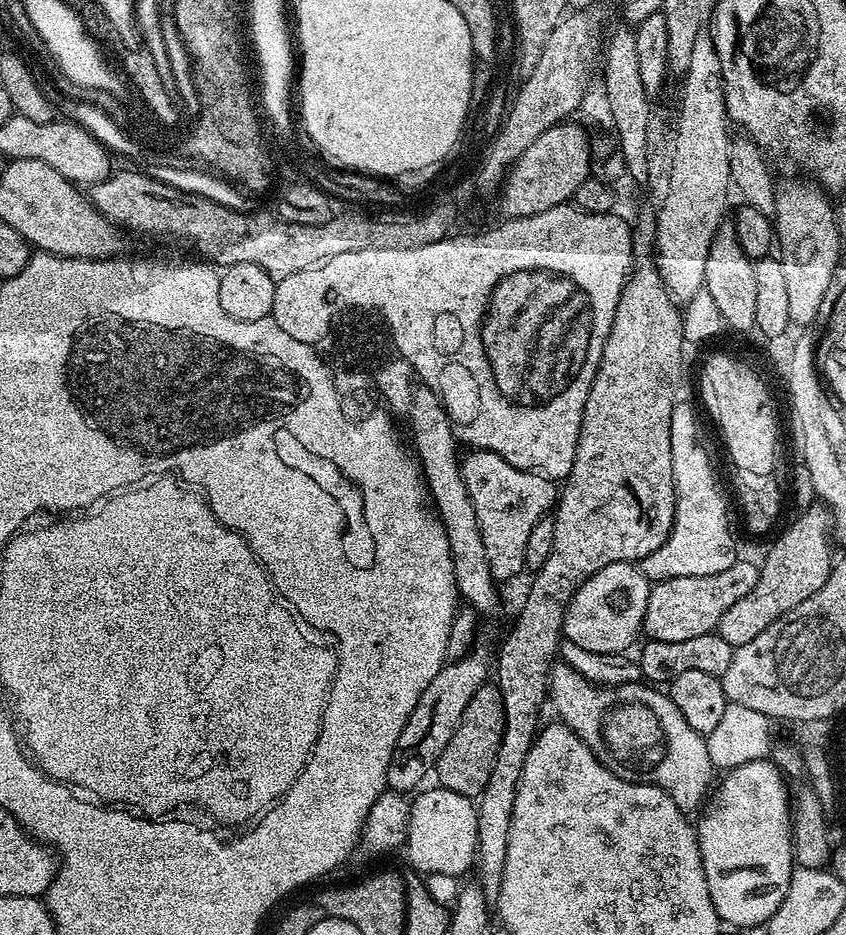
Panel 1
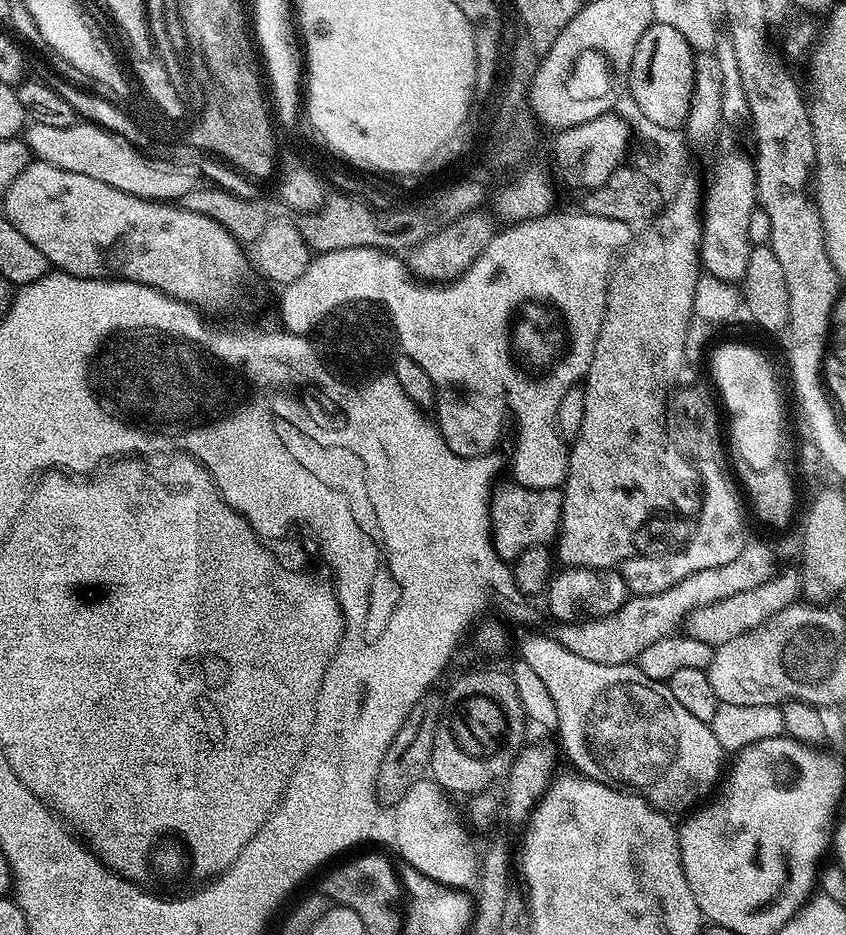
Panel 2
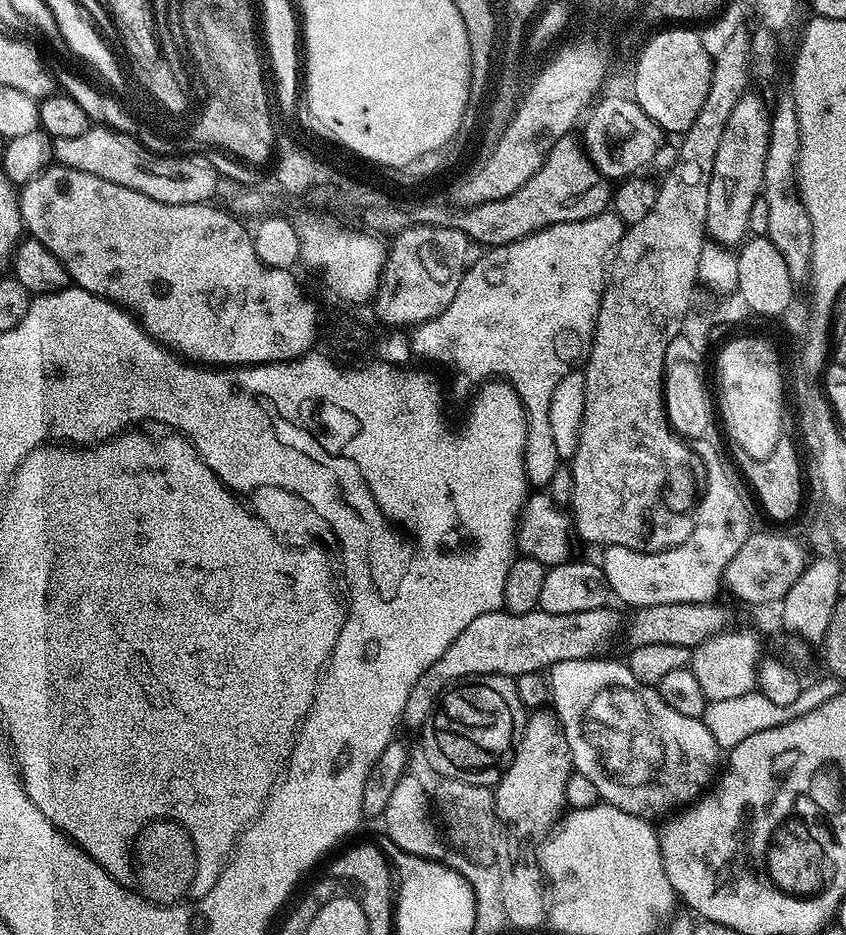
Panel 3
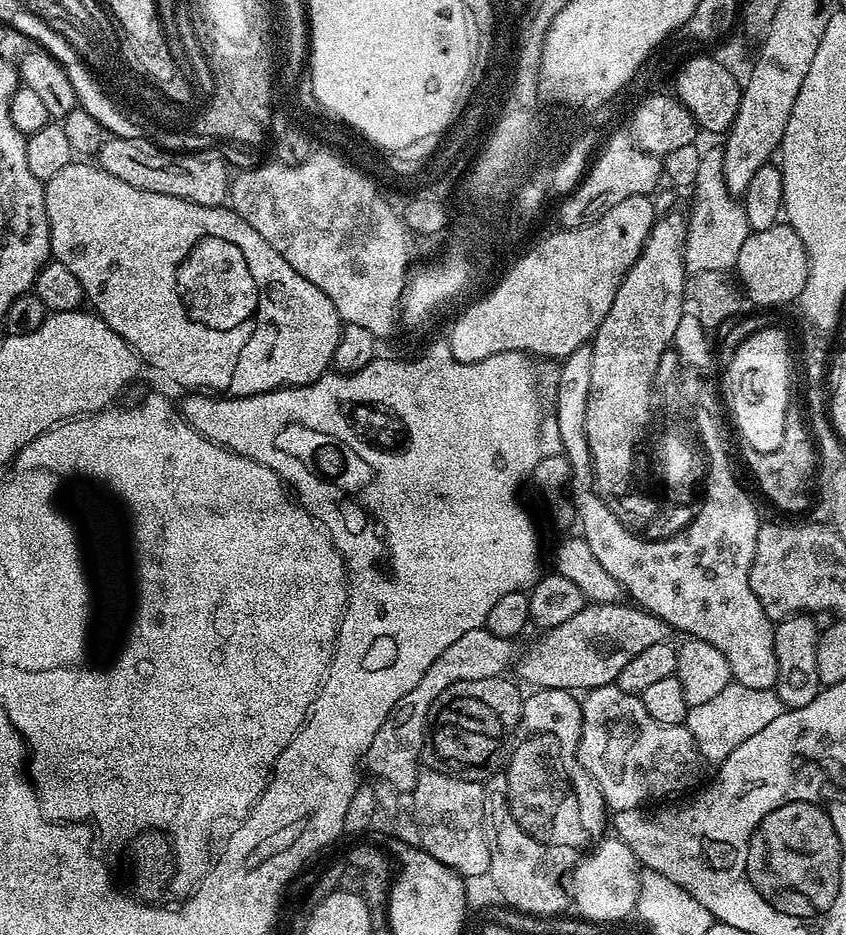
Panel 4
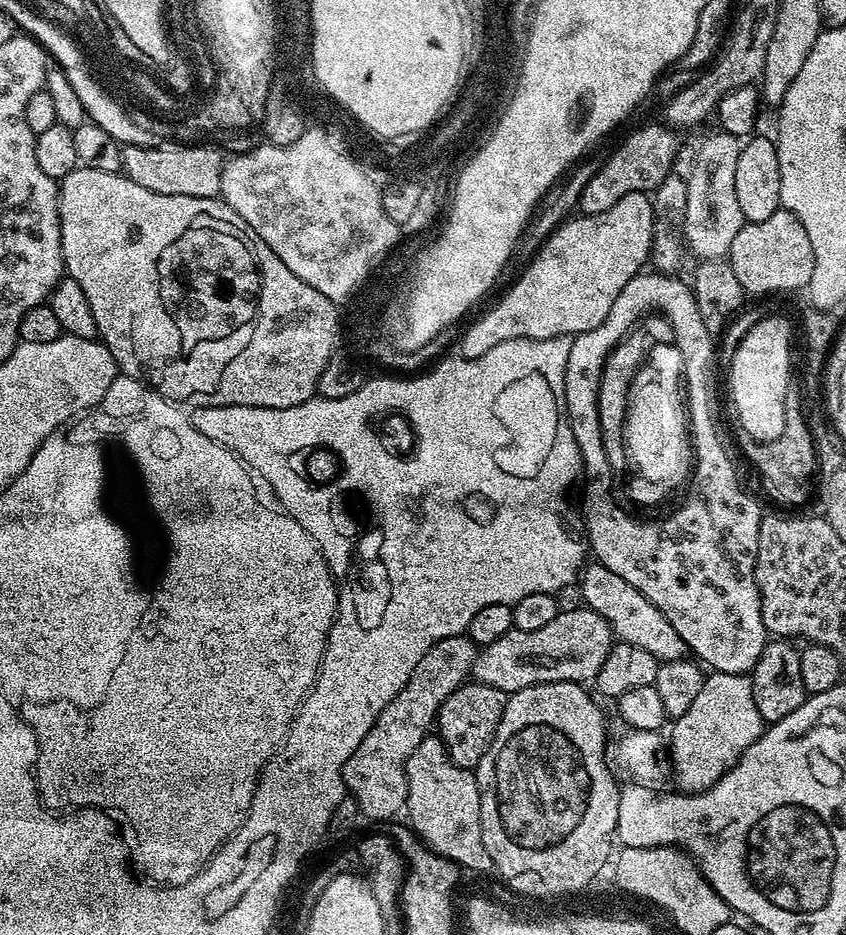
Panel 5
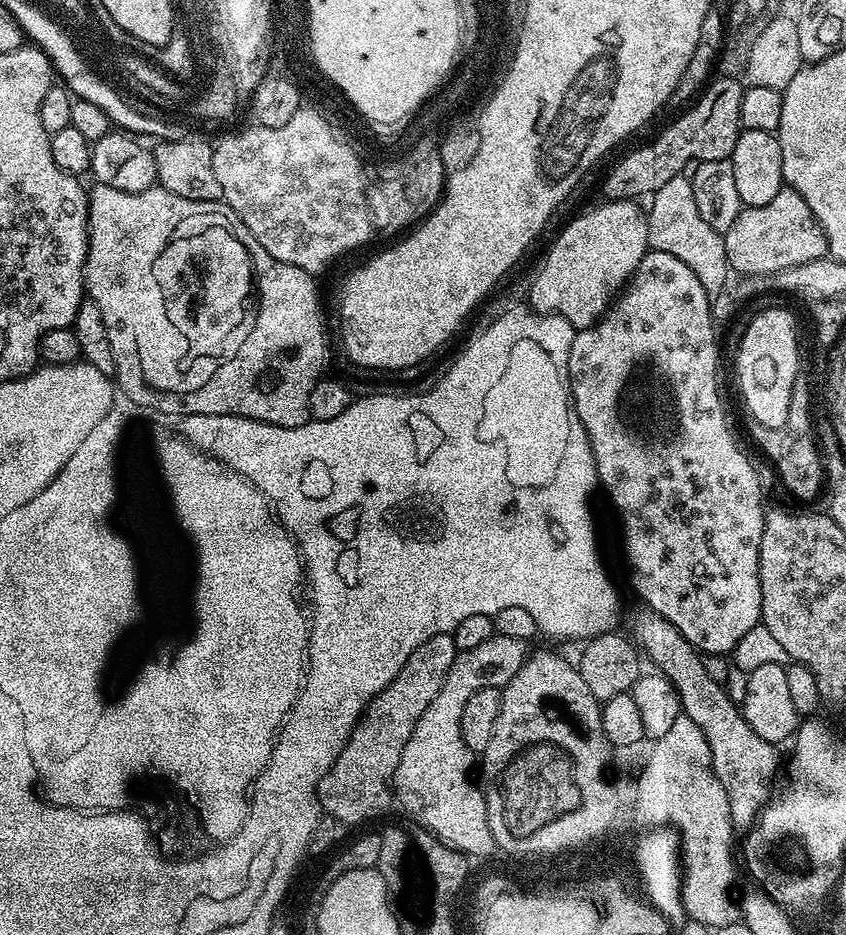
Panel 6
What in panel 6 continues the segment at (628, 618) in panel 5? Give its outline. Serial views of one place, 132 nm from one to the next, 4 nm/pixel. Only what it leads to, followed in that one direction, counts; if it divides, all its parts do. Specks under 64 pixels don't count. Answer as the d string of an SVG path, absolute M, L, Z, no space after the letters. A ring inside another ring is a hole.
M644 606L641 609L641 612L636 612L632 616L631 639L647 659L648 656L652 659L652 664L656 667L653 669L659 675L665 676L675 686L683 715L688 716L690 722L694 722L694 726L698 726L698 730L702 730L712 751L712 773L718 778L718 782L722 782L722 790L726 790L726 798L730 802L732 823L737 829L747 829L773 795L772 779L775 778L776 771L779 768L781 771L782 768L782 756L780 760L779 754L776 753L779 752L777 745L758 738L758 734L754 734L754 730L750 730L743 711L737 707L732 697L722 687L721 681L709 674L705 661L702 659L701 653L696 651L696 647L673 624L666 622L651 608Z

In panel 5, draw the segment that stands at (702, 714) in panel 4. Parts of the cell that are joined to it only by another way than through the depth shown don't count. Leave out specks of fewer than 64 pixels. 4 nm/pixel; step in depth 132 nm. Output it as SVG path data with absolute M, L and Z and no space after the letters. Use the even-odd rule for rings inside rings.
M709 671L698 698L690 702L690 710L675 717L671 725L670 768L676 771L675 787L685 794L705 792L738 763L740 755L764 733L765 727L754 704L751 675Z

